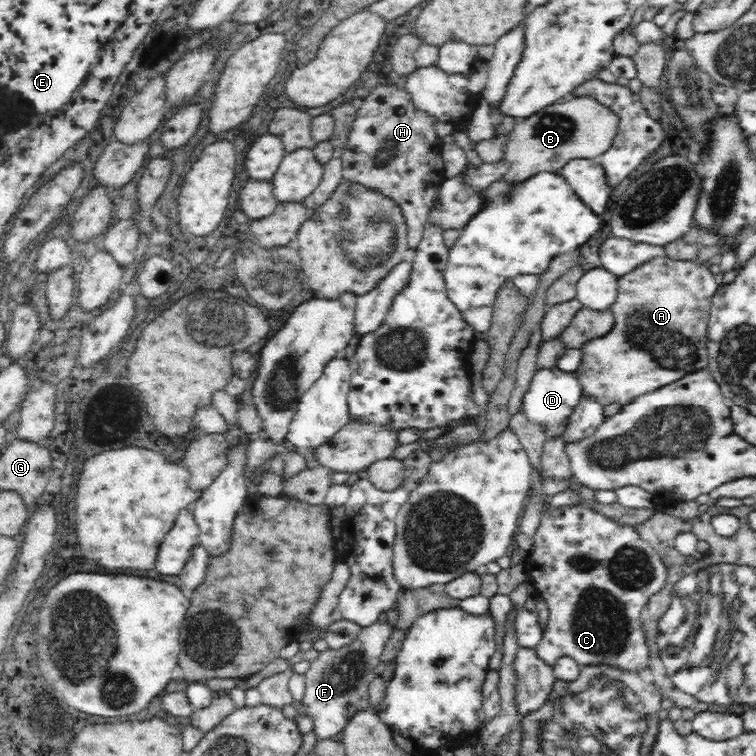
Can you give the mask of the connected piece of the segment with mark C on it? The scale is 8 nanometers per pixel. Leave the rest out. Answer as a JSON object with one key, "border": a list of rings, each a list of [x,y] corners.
{"border":[[[585,505],[542,512],[541,525],[534,536],[532,553],[522,562],[529,569],[554,568],[554,578],[546,578],[546,592],[535,592],[546,599],[548,614],[543,638],[533,648],[543,664],[552,667],[557,658],[569,656],[579,665],[584,663],[612,663],[626,669],[645,672],[648,657],[644,633],[640,626],[640,611],[647,600],[662,589],[667,568],[658,551],[640,536],[635,526],[612,517],[593,512]]]}

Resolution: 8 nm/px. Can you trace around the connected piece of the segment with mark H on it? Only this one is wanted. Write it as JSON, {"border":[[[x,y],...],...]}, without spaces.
{"border":[[[378,85],[369,91],[356,109],[356,116],[347,130],[344,145],[341,146],[343,149],[340,158],[343,178],[367,187],[376,187],[400,205],[407,224],[408,244],[413,249],[417,248],[424,230],[427,229],[428,207],[433,203],[437,188],[445,178],[444,160],[439,148],[442,139],[436,132],[436,122],[439,121],[434,116],[414,106],[404,89],[398,88],[396,85]]]}

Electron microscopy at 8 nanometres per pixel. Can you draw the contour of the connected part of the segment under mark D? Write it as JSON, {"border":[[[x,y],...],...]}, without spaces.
{"border":[[[556,366],[540,367],[535,370],[529,387],[521,400],[521,414],[528,422],[545,429],[548,426],[562,426],[572,414],[573,408],[580,402],[581,385],[571,372],[564,372]]]}

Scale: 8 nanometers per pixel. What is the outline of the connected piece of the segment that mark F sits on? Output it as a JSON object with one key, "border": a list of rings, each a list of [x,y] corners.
{"border":[[[393,613],[387,622],[376,621],[360,627],[353,639],[339,647],[328,647],[318,651],[314,660],[308,661],[305,670],[302,698],[304,715],[312,722],[312,734],[316,739],[337,738],[347,720],[355,710],[372,708],[369,703],[368,688],[377,676],[374,667],[381,661],[380,655],[390,636]]]}

